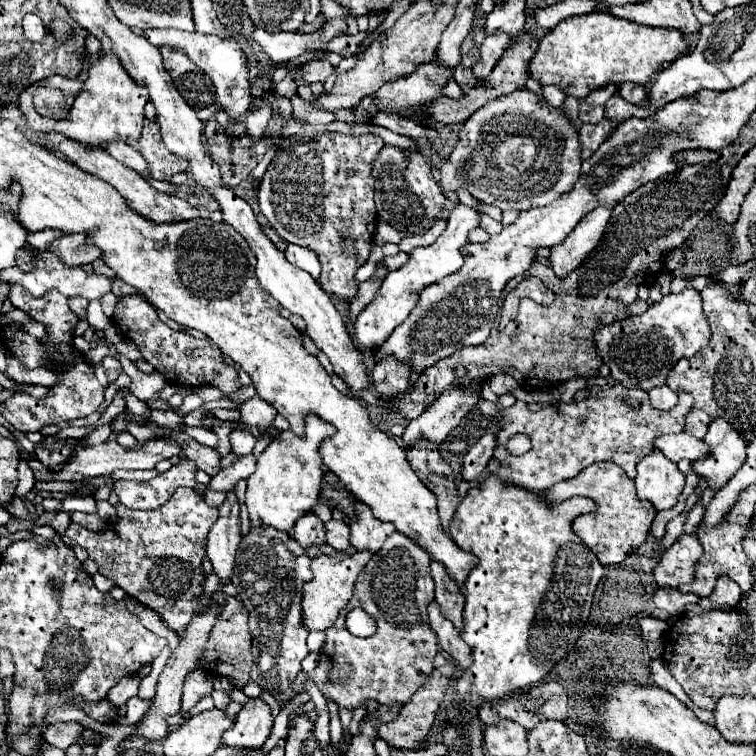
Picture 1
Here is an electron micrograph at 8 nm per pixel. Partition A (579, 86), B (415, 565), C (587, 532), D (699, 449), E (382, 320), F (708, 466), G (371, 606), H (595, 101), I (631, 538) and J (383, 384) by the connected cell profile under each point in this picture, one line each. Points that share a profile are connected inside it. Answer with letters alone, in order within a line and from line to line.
A
B G
C I
D
E
F
H
J

